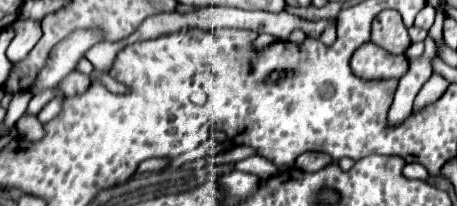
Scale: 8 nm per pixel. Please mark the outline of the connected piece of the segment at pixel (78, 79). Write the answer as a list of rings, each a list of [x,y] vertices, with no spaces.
[[[74,70],[70,72],[70,76],[66,76],[66,80],[62,80],[62,84],[58,84],[58,88],[66,94],[66,96],[76,96],[76,94],[84,94],[90,86],[90,76]]]

